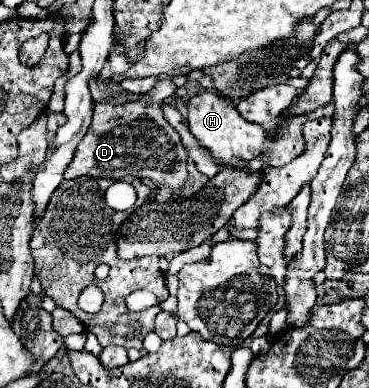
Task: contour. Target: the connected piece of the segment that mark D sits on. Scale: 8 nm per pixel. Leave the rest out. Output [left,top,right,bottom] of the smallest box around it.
[65,92,187,190]

